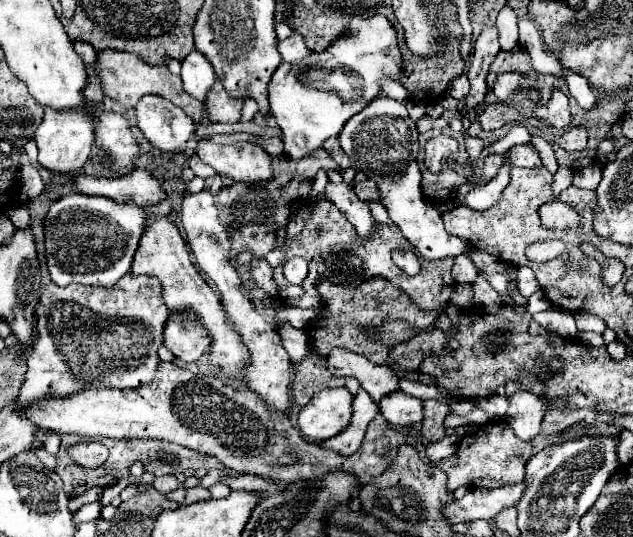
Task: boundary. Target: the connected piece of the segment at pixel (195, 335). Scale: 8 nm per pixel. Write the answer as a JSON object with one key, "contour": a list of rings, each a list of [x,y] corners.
{"contour":[[[172,311],[164,325],[162,339],[164,347],[168,347],[180,361],[198,361],[212,343],[194,311]]]}

